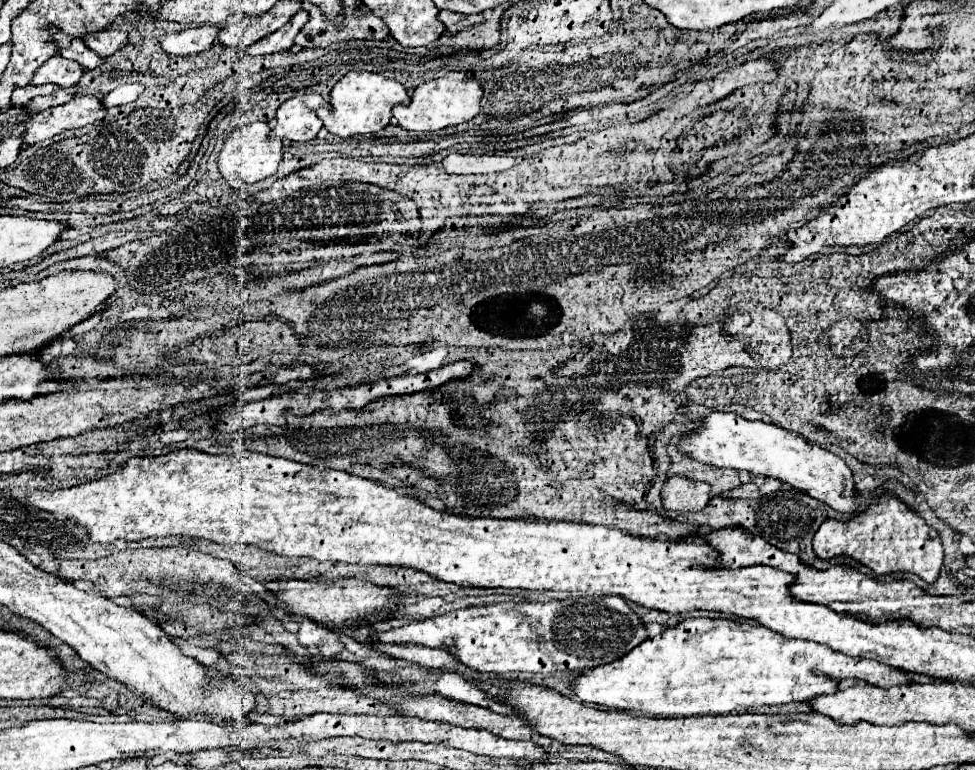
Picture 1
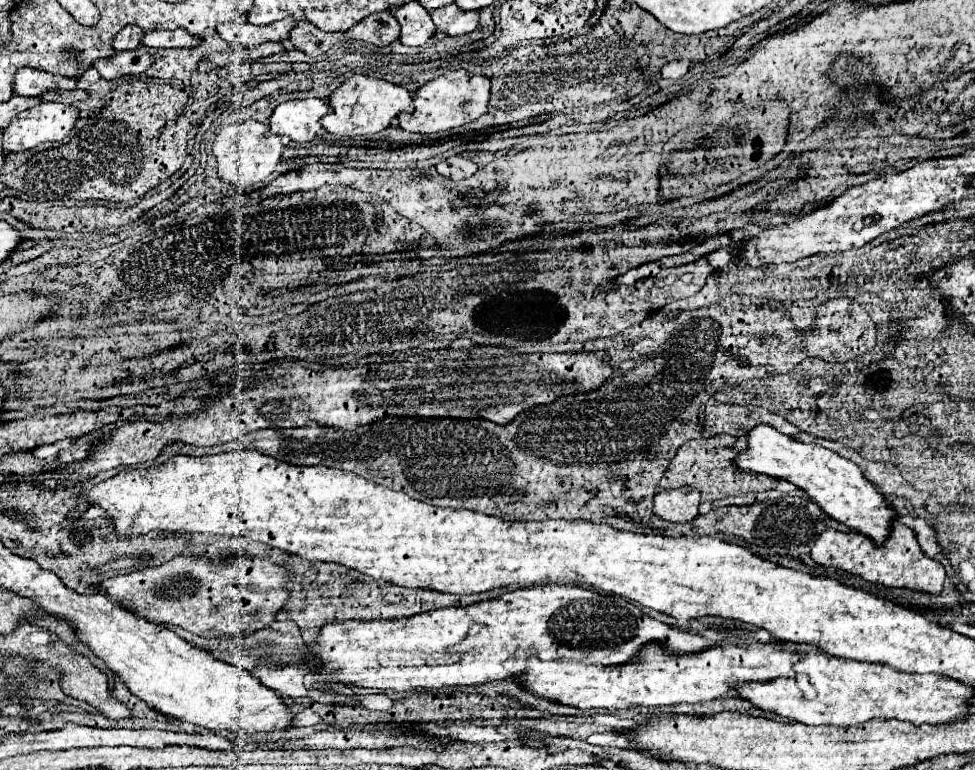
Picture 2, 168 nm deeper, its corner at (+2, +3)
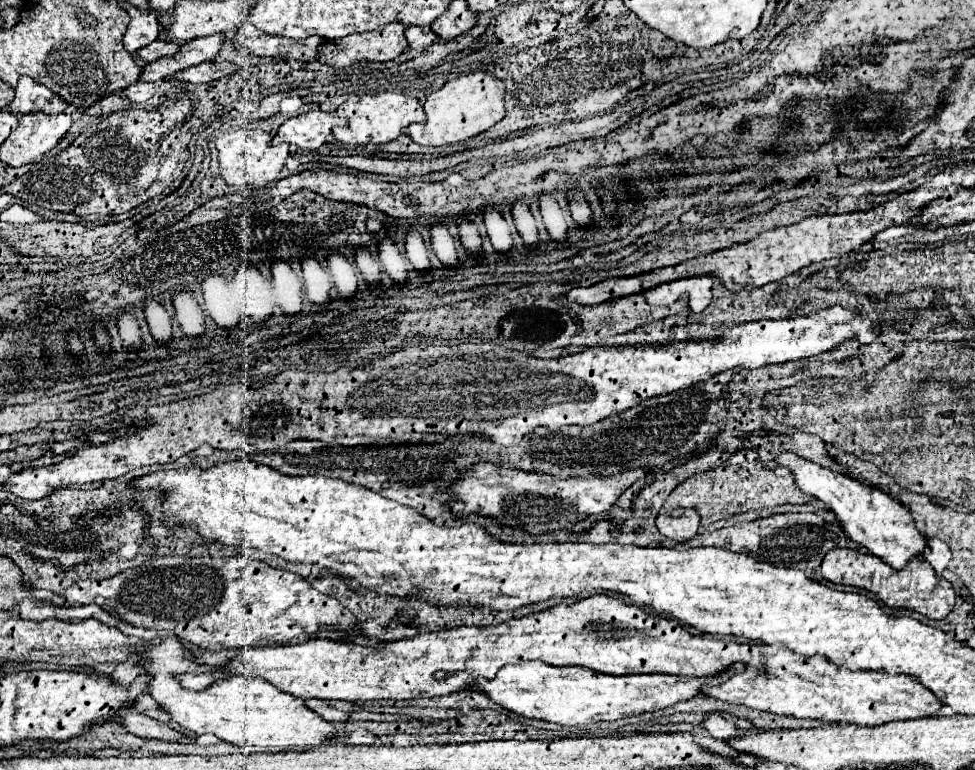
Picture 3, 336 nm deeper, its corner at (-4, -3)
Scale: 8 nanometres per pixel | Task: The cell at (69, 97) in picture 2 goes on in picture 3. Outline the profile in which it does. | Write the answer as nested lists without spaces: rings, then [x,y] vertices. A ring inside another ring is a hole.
[[[114,92],[114,94],[106,96],[106,98],[102,98],[102,100],[99,100],[93,106],[79,109],[79,111],[88,115],[103,115],[116,112],[116,110],[122,110],[122,108],[130,108],[130,106],[132,106],[132,102],[126,96]]]

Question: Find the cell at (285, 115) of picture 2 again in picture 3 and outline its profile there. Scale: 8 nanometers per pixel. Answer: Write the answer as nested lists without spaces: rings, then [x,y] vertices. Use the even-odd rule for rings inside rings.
[[[310,110],[296,118],[288,118],[278,128],[274,136],[274,144],[288,142],[288,144],[300,146],[302,150],[318,150],[326,142],[326,136],[332,132],[332,128],[346,125],[346,122],[346,119],[336,114],[322,112],[322,110]]]

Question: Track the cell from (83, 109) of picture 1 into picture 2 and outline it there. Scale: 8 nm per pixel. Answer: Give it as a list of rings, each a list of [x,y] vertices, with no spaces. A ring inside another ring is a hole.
[[[40,102],[20,112],[4,130],[6,152],[24,152],[44,142],[62,142],[76,124],[78,110],[60,102]]]

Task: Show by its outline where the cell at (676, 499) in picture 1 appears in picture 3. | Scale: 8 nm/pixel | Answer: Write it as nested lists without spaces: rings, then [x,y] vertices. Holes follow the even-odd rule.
[[[676,508],[666,514],[658,514],[656,518],[658,530],[678,542],[690,540],[700,528],[700,516],[694,508]]]

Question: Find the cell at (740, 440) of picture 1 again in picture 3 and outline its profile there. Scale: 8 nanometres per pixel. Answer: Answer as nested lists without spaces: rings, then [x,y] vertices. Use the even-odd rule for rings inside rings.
[[[788,450],[776,456],[776,464],[790,470],[790,474],[794,476],[794,484],[802,492],[812,494],[814,498],[822,500],[832,512],[836,512],[836,518],[850,540],[858,542],[860,546],[866,546],[870,554],[882,558],[892,568],[896,570],[904,568],[912,556],[918,556],[924,552],[926,538],[920,532],[914,514],[906,506],[902,506],[898,500],[882,492],[880,488],[868,486],[846,474],[832,472],[830,468],[814,464]]]

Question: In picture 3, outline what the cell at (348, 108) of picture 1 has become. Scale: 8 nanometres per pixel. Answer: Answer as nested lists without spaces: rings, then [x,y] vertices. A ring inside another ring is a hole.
[[[376,94],[376,96],[352,96],[346,100],[336,114],[340,118],[346,118],[346,126],[336,126],[332,134],[336,136],[338,142],[344,144],[382,144],[398,138],[402,130],[412,124],[412,122],[422,122],[424,120],[424,110],[422,104],[416,98],[410,98],[406,94]]]

